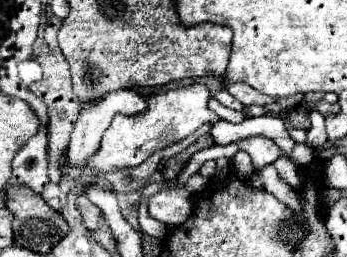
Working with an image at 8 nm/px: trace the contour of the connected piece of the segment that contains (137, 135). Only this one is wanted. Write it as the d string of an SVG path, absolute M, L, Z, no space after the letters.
M199 83L181 87L181 89L169 89L157 95L149 95L147 97L149 109L145 113L133 115L133 117L117 115L111 121L109 129L101 137L99 151L87 159L87 167L95 169L101 175L137 167L147 157L151 157L155 151L161 151L177 143L179 139L185 139L187 135L197 131L203 123L217 123L219 115L209 111L207 99L209 99L209 89Z

